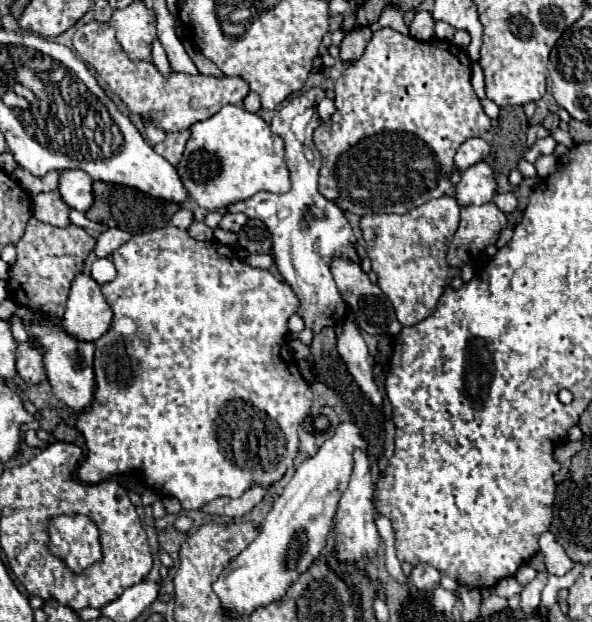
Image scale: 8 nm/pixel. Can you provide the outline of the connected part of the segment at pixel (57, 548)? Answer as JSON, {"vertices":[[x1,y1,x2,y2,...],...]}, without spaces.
{"vertices":[[83,514,51,518,47,548,75,574,103,558,99,530,95,522]]}

